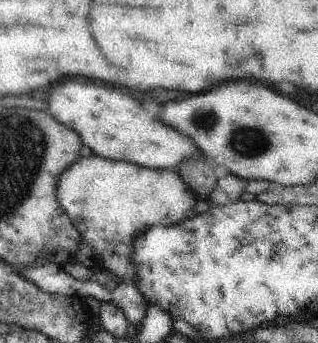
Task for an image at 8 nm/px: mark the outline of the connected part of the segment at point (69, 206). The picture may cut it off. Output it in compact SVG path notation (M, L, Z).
M93 154L69 166L57 186L57 202L93 248L92 260L101 270L126 283L135 282L131 264L133 242L149 227L180 225L197 202L196 194L177 171L152 169L130 162L115 162Z

